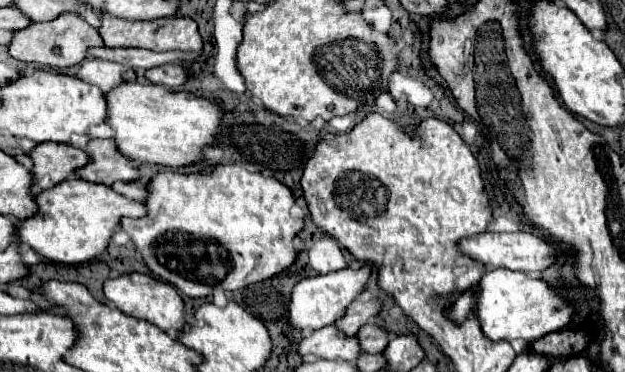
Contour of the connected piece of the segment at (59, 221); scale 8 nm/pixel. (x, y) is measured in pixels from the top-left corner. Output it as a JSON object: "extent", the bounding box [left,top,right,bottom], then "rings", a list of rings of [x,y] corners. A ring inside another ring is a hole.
{"extent":[16,178,144,264],"rings":[[[72,178],[34,196],[38,212],[18,224],[16,238],[52,262],[80,264],[100,256],[122,216],[140,218],[144,204],[116,194],[110,186]]]}

